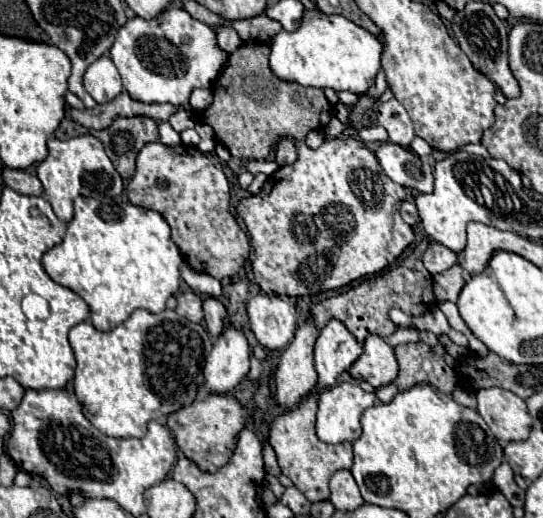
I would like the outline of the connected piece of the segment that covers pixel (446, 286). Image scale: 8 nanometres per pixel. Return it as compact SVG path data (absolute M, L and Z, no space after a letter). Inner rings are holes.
M453 265L451 269L447 269L445 273L437 273L433 275L433 293L435 293L435 301L443 303L443 301L457 301L461 289L465 285L463 279L463 269L461 265Z

